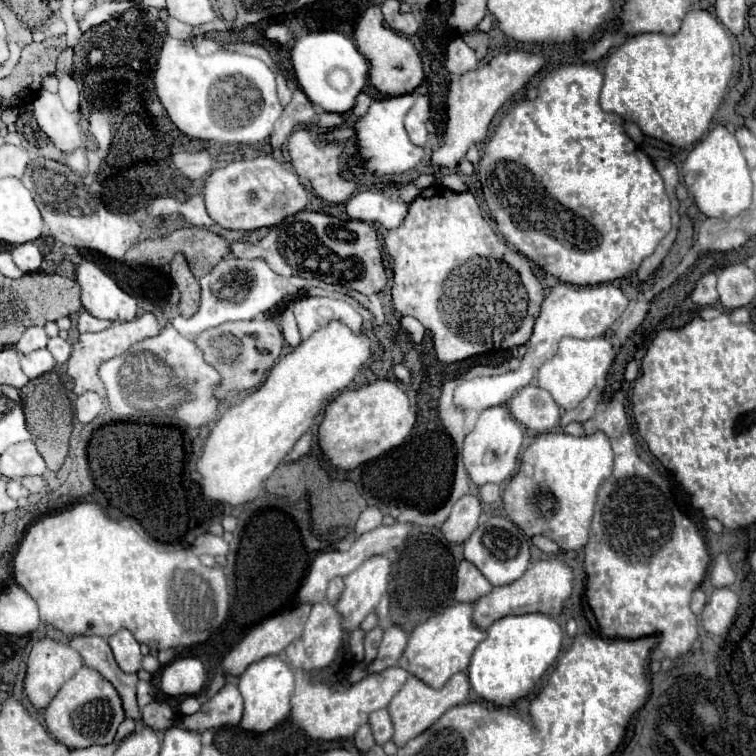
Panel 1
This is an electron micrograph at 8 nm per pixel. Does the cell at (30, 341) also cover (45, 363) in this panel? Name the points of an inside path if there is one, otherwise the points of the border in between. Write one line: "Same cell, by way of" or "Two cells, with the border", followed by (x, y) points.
Two cells, with the border (22, 368), (22, 356), (26, 356), (26, 354), (34, 352), (34, 350), (47, 348)

